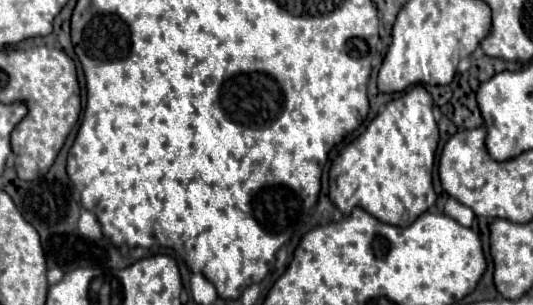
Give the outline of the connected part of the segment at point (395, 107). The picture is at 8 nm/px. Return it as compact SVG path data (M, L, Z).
M416 85L390 101L358 139L350 141L330 165L330 199L348 215L354 207L366 209L382 223L408 227L434 205L432 189L434 153L440 140L432 115L432 97L424 85Z

